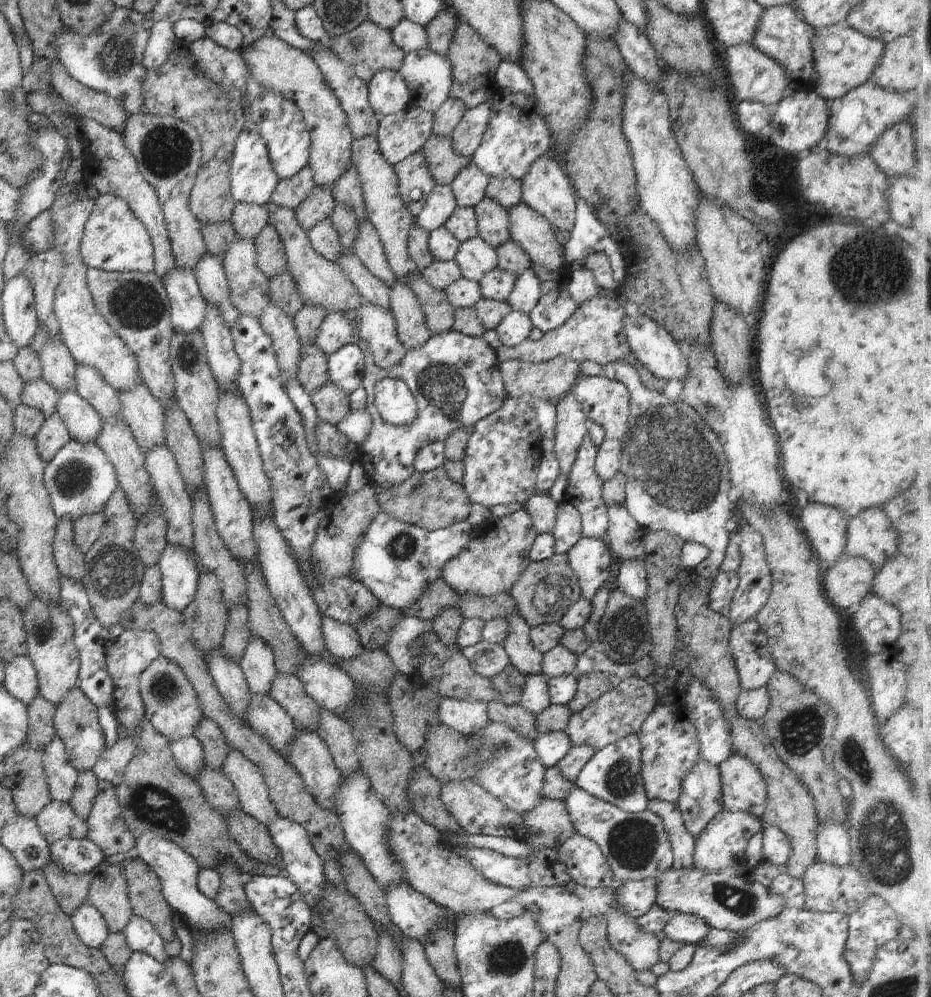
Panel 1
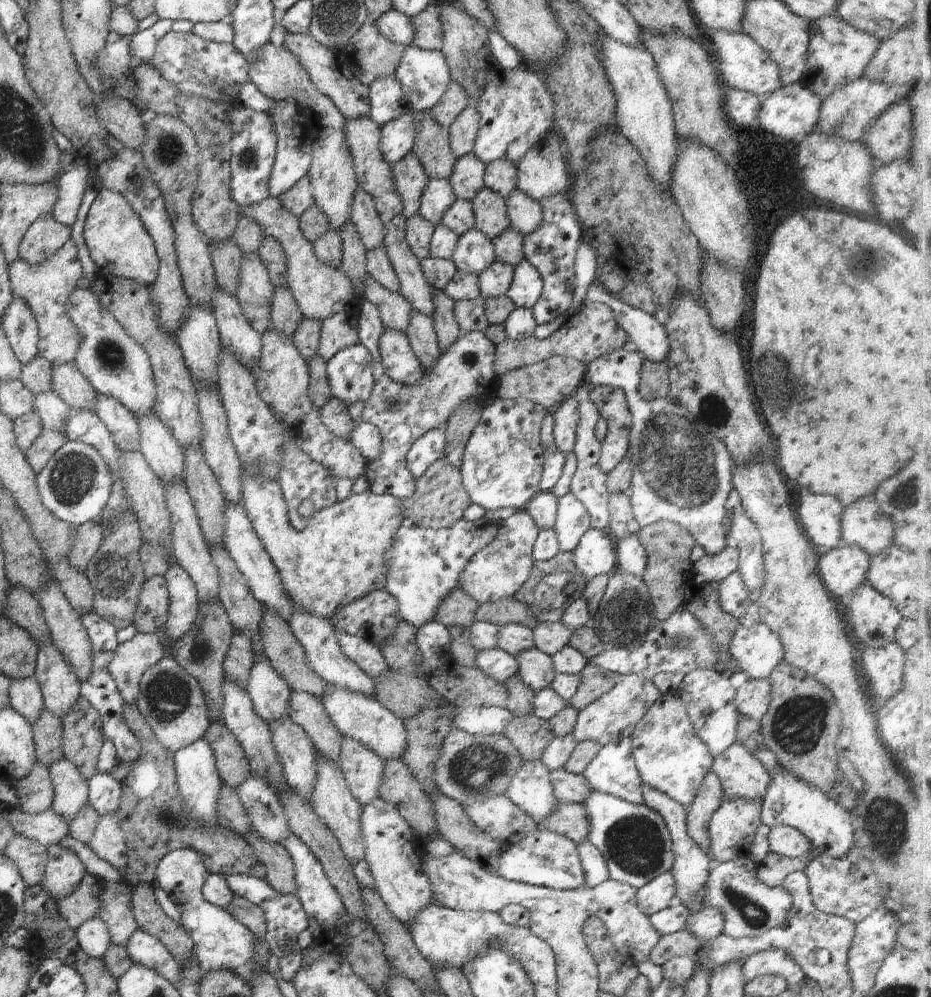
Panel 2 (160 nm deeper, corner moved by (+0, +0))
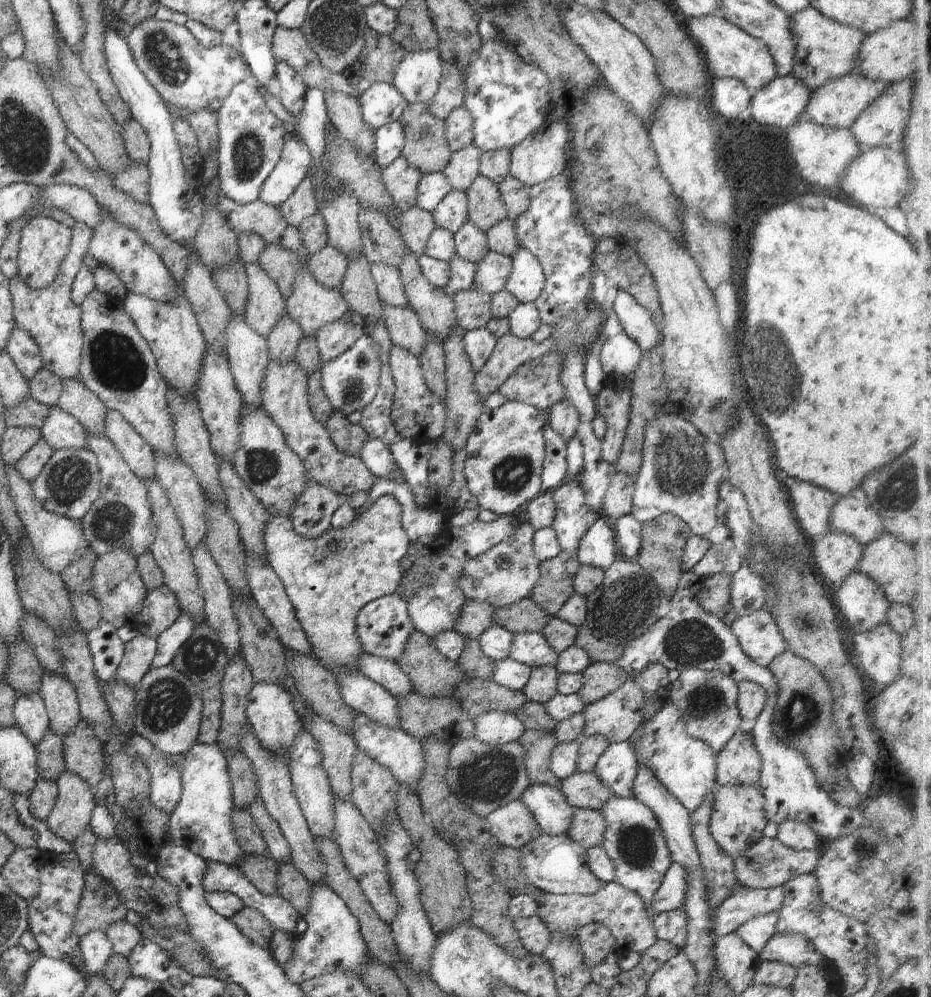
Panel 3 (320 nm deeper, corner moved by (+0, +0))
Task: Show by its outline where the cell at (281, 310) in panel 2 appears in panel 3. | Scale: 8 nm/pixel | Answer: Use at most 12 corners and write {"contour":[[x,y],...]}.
{"contour":[[286,312],[266,338],[269,360],[295,359],[302,326]]}

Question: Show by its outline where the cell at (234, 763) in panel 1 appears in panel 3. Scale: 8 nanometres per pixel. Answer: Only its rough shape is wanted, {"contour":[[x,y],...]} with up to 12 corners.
{"contour":[[259,798],[247,811],[276,863],[291,862],[290,844]]}

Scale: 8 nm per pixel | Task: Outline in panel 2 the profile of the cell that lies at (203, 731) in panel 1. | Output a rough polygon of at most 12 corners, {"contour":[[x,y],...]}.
{"contour":[[222,721],[203,739],[223,784],[238,788],[251,772],[242,746]]}

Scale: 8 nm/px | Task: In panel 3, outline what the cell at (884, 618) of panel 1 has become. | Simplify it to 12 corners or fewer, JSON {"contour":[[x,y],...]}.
{"contour":[[859,571],[831,597],[856,634],[889,624],[892,604]]}

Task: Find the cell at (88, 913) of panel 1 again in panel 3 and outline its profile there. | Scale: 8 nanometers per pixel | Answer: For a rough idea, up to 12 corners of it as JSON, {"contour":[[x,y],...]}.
{"contour":[[100,930],[80,937],[78,950],[90,976],[103,973],[113,954]]}

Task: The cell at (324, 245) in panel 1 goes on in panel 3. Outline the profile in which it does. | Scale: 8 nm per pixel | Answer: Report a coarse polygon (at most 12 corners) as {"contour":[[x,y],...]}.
{"contour":[[325,245],[308,268],[322,286],[339,290],[348,266],[340,250]]}

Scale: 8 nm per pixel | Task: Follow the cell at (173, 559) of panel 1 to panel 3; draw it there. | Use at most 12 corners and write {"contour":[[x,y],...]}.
{"contour":[[192,616],[178,620],[156,639],[152,669],[171,665],[194,630]]}

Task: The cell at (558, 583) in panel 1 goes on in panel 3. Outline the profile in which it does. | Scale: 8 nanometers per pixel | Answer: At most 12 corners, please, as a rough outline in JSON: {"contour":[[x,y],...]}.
{"contour":[[576,552],[540,562],[528,598],[557,617],[575,593]]}

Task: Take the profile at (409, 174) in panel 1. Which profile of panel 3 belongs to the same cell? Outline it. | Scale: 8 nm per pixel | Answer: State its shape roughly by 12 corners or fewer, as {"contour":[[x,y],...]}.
{"contour":[[399,157],[380,170],[400,212],[417,205],[423,173]]}

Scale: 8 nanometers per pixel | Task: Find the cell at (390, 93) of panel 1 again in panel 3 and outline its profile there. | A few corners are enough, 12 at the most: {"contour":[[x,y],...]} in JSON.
{"contour":[[393,84],[359,96],[364,122],[374,131],[399,121],[408,106]]}

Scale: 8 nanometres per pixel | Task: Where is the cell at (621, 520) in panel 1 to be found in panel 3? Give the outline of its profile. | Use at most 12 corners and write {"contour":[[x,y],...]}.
{"contour":[[617,472],[603,500],[611,525],[631,513],[634,479]]}

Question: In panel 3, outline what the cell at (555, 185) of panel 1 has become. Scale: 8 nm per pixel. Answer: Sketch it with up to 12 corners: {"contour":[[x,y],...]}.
{"contour":[[570,127],[532,132],[511,155],[510,175],[530,188],[567,173]]}

